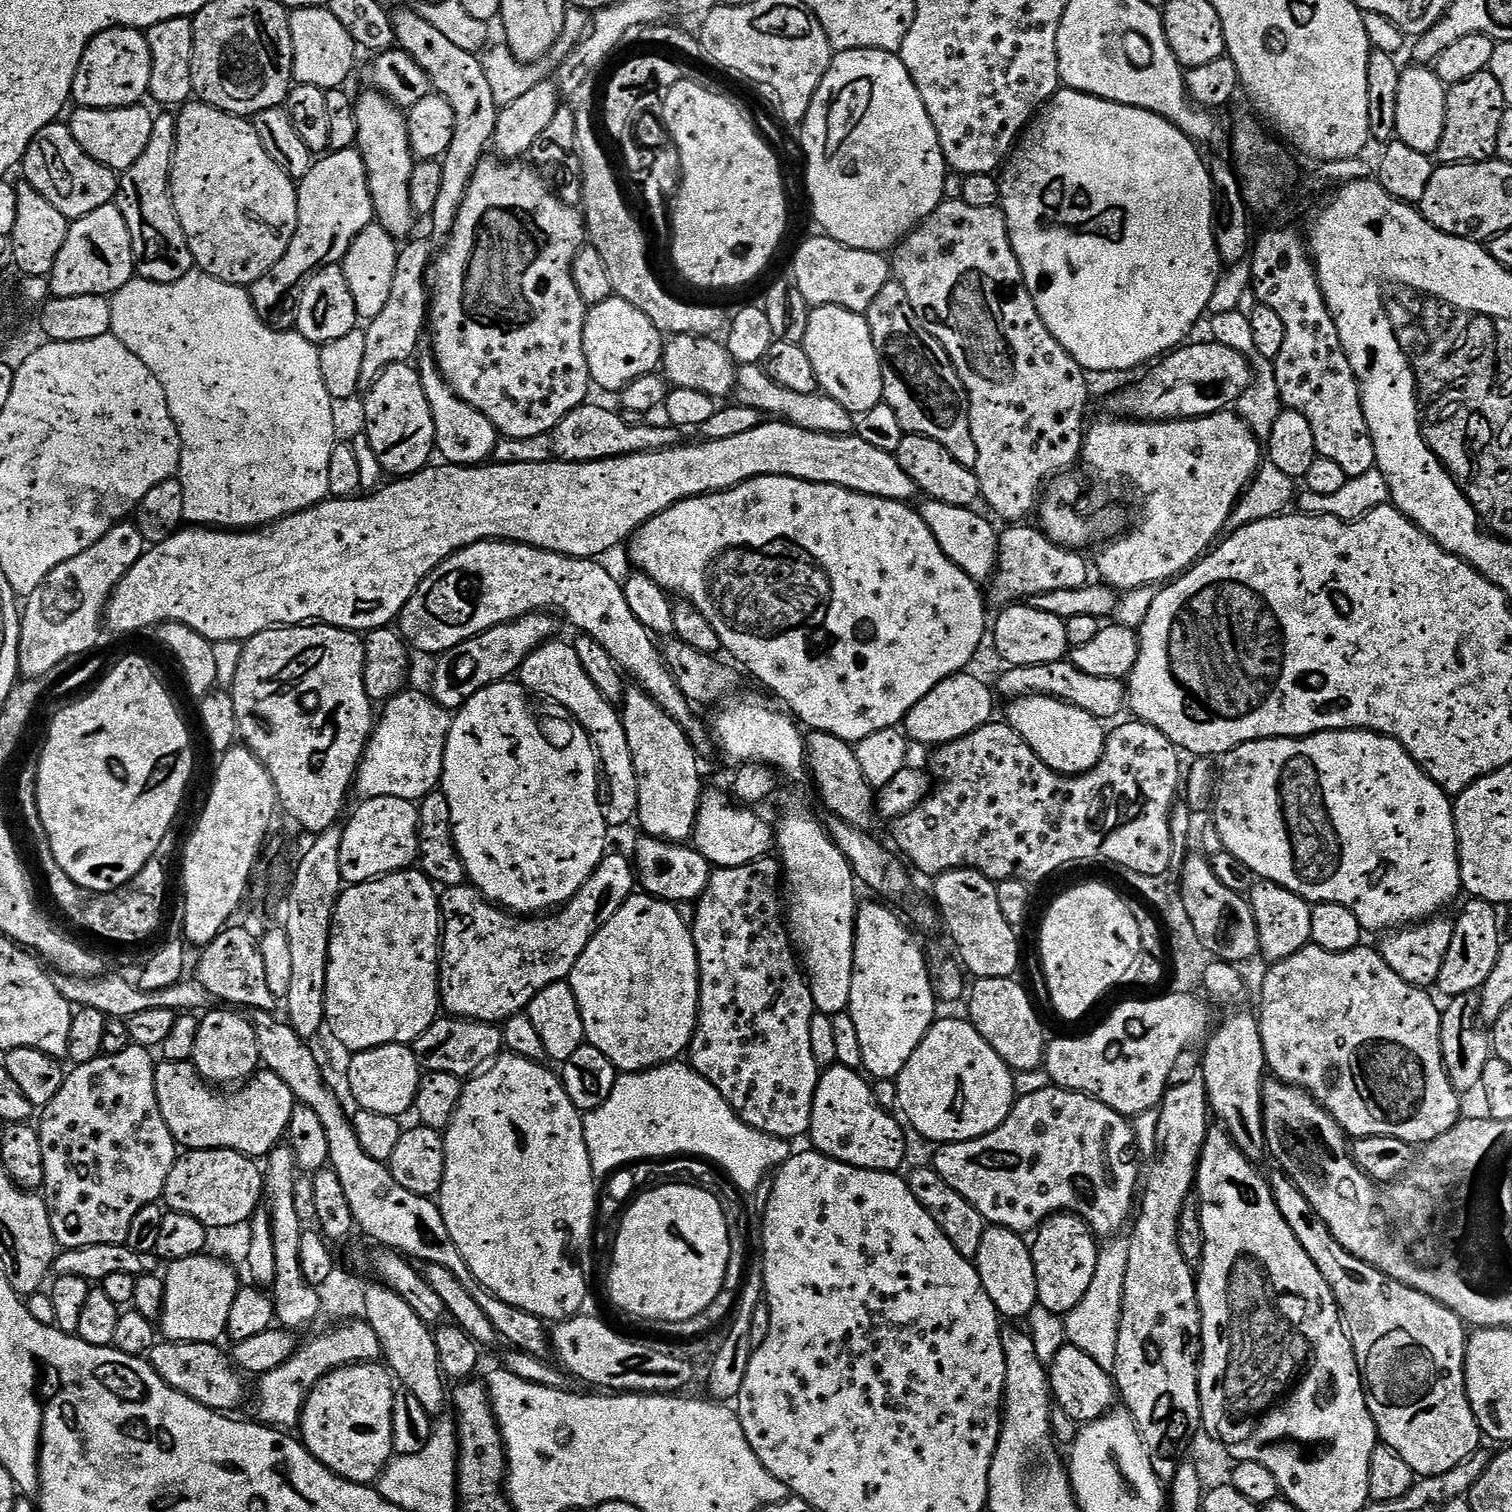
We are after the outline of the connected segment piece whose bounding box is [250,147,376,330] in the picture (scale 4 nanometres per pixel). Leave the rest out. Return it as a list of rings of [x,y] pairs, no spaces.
[[[355,147],[337,152],[329,151],[321,155],[313,163],[310,174],[306,174],[306,178],[298,181],[296,193],[298,194],[298,230],[290,242],[288,252],[282,258],[278,258],[276,265],[266,274],[262,274],[258,282],[250,286],[254,310],[258,310],[261,318],[277,330],[288,330],[293,327],[294,309],[310,277],[318,270],[328,268],[332,264],[340,264],[350,250],[354,238],[358,238],[358,234],[362,234],[362,230],[366,230],[366,226],[373,223],[376,214],[368,185],[366,162]]]

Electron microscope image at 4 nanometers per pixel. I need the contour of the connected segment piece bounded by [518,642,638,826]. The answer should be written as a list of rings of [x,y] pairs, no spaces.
[[[556,643],[542,644],[538,650],[529,654],[520,667],[519,683],[529,693],[549,696],[554,703],[561,704],[565,708],[563,711],[583,726],[596,749],[598,764],[606,781],[605,818],[612,826],[633,823],[638,810],[638,774],[634,770],[634,754],[630,754],[630,742],[626,740],[626,726],[621,709],[613,701],[607,700],[604,691],[590,678],[590,674],[586,674],[575,647],[571,643]]]

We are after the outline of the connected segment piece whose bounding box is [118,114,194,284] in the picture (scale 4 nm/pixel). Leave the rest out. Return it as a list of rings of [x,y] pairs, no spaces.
[[[164,115],[168,116],[155,117],[150,146],[146,146],[142,158],[138,158],[138,162],[134,162],[134,166],[123,172],[118,180],[118,206],[130,230],[139,279],[159,284],[178,282],[178,278],[182,278],[194,268],[186,234],[172,205],[172,159],[176,149],[176,116]]]

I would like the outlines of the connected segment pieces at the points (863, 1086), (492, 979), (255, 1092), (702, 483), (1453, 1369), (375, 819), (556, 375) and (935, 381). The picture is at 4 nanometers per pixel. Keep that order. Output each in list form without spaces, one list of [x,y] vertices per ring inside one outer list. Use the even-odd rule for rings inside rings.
[[[835,1063],[821,1071],[812,1107],[811,1147],[823,1156],[841,1160],[850,1166],[875,1172],[896,1172],[898,1166],[905,1163],[906,1132],[876,1101],[871,1086],[855,1068],[844,1068]]]
[[[613,851],[605,855],[600,868],[588,879],[575,898],[551,914],[536,914],[529,918],[513,914],[487,900],[471,886],[443,889],[440,896],[442,917],[442,951],[440,953],[440,998],[449,1017],[478,1020],[481,1024],[499,1025],[527,1009],[538,994],[559,980],[567,980],[574,962],[582,958],[582,950],[590,946],[594,934],[626,903],[638,888],[638,873],[633,861]]]
[[[186,1060],[157,1063],[154,1090],[158,1094],[158,1110],[162,1110],[162,1118],[166,1118],[166,1126],[170,1126],[170,1134],[181,1149],[229,1148],[253,1158],[266,1158],[281,1147],[298,1103],[274,1072],[257,1071],[241,1096],[227,1096],[227,1091],[213,1087],[195,1064]]]
[[[775,418],[762,422],[754,426],[754,430],[745,430],[735,438],[722,438],[721,440],[704,440],[700,444],[681,443],[674,448],[657,448],[655,452],[643,452],[633,456],[619,456],[609,460],[595,460],[585,464],[565,464],[555,458],[544,461],[541,464],[497,464],[495,462],[485,462],[479,466],[469,466],[466,464],[441,463],[441,468],[429,466],[412,476],[393,479],[393,484],[385,483],[376,488],[371,494],[360,494],[355,498],[329,498],[320,504],[315,504],[305,512],[295,512],[286,518],[277,520],[276,523],[267,525],[255,530],[221,530],[207,526],[184,526],[172,533],[160,544],[153,544],[145,551],[138,562],[118,582],[118,586],[113,590],[112,597],[108,599],[106,609],[106,624],[116,632],[140,632],[143,628],[155,629],[157,626],[169,623],[185,624],[190,626],[190,630],[198,630],[202,638],[211,640],[218,644],[231,644],[233,642],[243,642],[259,632],[265,632],[268,628],[278,628],[281,626],[303,626],[313,622],[328,624],[332,628],[346,628],[349,632],[357,634],[367,634],[375,628],[387,628],[399,617],[400,611],[410,602],[410,598],[416,593],[416,588],[438,567],[448,556],[455,552],[460,552],[464,548],[476,544],[479,540],[510,540],[518,544],[530,544],[533,548],[541,548],[547,552],[556,552],[559,556],[577,556],[580,560],[591,560],[600,558],[603,552],[608,552],[611,548],[616,548],[620,543],[627,541],[636,535],[636,530],[641,528],[647,520],[662,514],[670,506],[674,506],[680,500],[689,500],[695,496],[708,496],[712,492],[724,492],[728,488],[736,488],[742,482],[753,480],[759,476],[785,476],[786,478],[798,478],[806,482],[815,484],[833,484],[839,488],[845,488],[858,494],[867,496],[881,496],[887,500],[899,500],[901,502],[911,501],[912,495],[917,495],[918,489],[914,478],[898,466],[895,455],[886,450],[877,450],[875,446],[870,446],[870,442],[862,442],[858,434],[846,436],[835,436],[834,434],[822,434],[821,432],[811,432],[805,428],[799,428],[793,424],[785,424],[784,421]]]
[[[1277,1174],[1276,1177],[1271,1177],[1270,1183],[1274,1202],[1282,1218],[1286,1218],[1290,1230],[1294,1230],[1294,1238],[1302,1242],[1302,1250],[1310,1254],[1314,1266],[1318,1266],[1322,1278],[1326,1278],[1326,1282],[1332,1287],[1336,1304],[1344,1317],[1344,1326],[1352,1338],[1356,1359],[1362,1362],[1362,1379],[1368,1409],[1376,1423],[1377,1437],[1386,1446],[1398,1450],[1406,1466],[1410,1466],[1410,1470],[1414,1470],[1420,1478],[1446,1474],[1475,1456],[1482,1444],[1482,1433],[1466,1394],[1464,1359],[1468,1350],[1469,1333],[1464,1321],[1446,1306],[1434,1302],[1434,1298],[1402,1282],[1391,1280],[1373,1264],[1359,1260],[1357,1256],[1347,1252],[1330,1234],[1330,1226],[1326,1226],[1326,1222],[1318,1218],[1318,1210],[1310,1206],[1306,1194],[1302,1194],[1302,1190],[1289,1176]]]
[[[402,798],[361,799],[342,834],[342,878],[345,885],[365,884],[391,872],[403,872],[417,863],[420,855],[420,814],[417,805]]]
[[[485,158],[481,160],[478,170],[474,170],[474,178],[466,190],[466,198],[451,232],[447,233],[446,240],[448,245],[441,252],[439,249],[435,257],[434,283],[430,288],[430,336],[432,332],[432,348],[436,351],[434,359],[440,367],[440,373],[444,375],[445,382],[453,388],[458,398],[462,398],[482,414],[486,414],[486,418],[490,418],[501,437],[518,440],[551,433],[552,429],[558,426],[558,422],[566,418],[566,414],[570,414],[589,399],[590,377],[584,353],[584,320],[588,316],[588,308],[578,294],[578,286],[574,286],[572,277],[572,264],[586,240],[586,225],[581,209],[560,199],[553,185],[551,188],[534,169],[527,168],[524,162]]]
[[[895,278],[889,279],[886,286],[870,302],[867,313],[870,334],[874,338],[874,346],[878,350],[884,365],[884,400],[898,414],[898,422],[902,422],[905,433],[934,438],[934,442],[942,442],[962,466],[975,469],[978,462],[978,446],[974,446],[974,434],[970,434],[970,414],[968,413],[968,395],[964,389],[962,378],[958,378],[958,370],[946,350],[922,326],[918,314],[914,314],[914,306],[910,306],[910,297]]]

